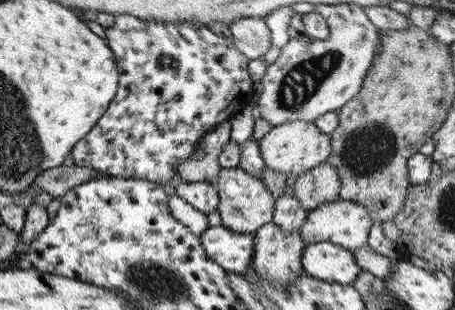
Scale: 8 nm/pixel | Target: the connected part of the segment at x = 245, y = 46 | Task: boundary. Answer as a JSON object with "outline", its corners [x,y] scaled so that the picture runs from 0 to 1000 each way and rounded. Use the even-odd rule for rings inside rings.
{"outline":[[[565,52],[530,55],[501,84],[514,152],[543,190],[569,190],[593,152],[596,103],[580,61]]]}

